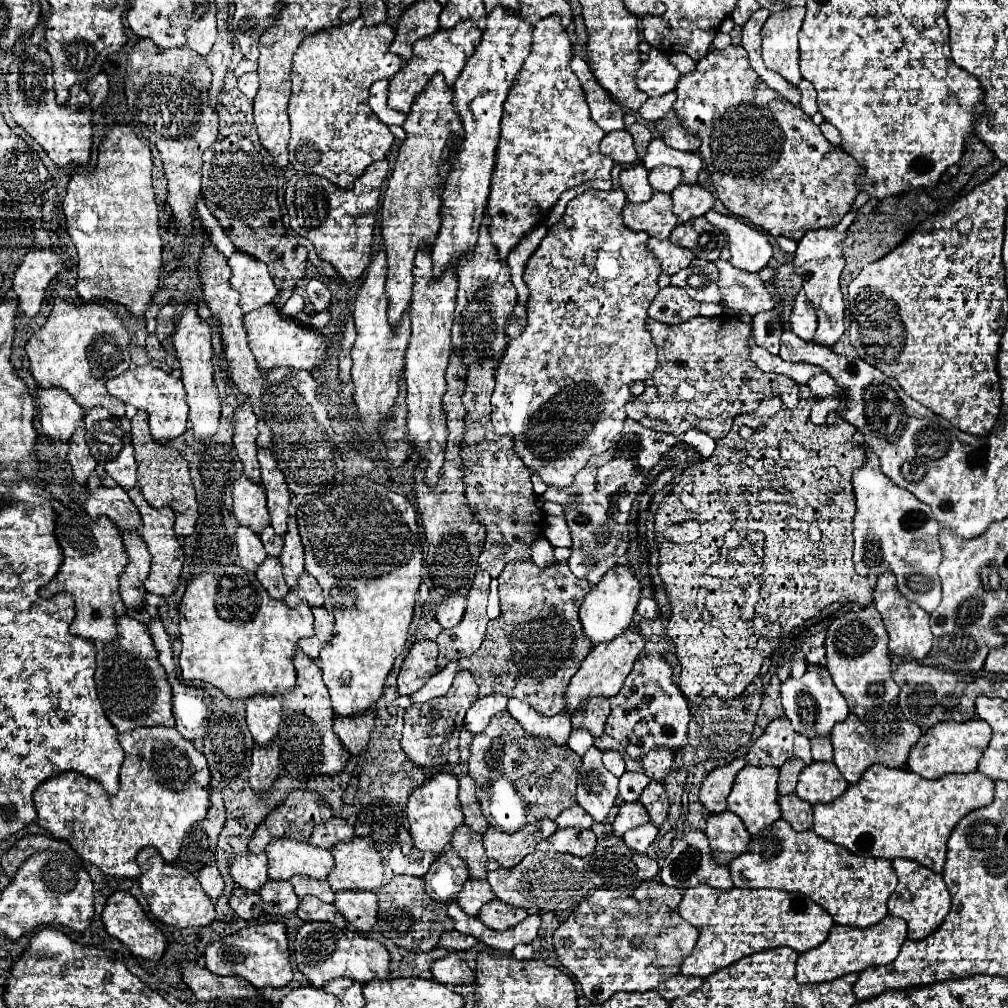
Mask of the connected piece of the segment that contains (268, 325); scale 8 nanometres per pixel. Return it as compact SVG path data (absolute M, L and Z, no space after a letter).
M262 305L260 309L248 313L244 317L244 325L248 329L248 343L252 353L256 355L256 361L260 369L270 369L276 365L288 365L292 369L312 369L322 363L326 347L324 337L314 333L312 327L302 327L294 319L284 317L276 305Z

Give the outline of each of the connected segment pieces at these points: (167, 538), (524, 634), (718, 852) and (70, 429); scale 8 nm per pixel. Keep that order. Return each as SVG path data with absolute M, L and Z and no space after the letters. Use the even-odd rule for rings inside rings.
M138 487L128 489L126 493L128 493L128 497L132 499L132 503L138 507L138 511L142 515L142 531L140 531L140 535L146 541L146 547L148 547L148 551L152 555L152 567L150 567L148 579L144 581L144 589L148 593L156 593L156 595L168 597L176 589L178 579L180 579L180 571L182 571L182 565L184 565L184 549L178 543L176 533L174 533L174 513L168 507L160 507L160 509L150 507L148 501L144 501L144 497L142 497Z
M532 559L508 563L498 581L502 613L498 619L488 623L482 647L470 657L464 657L460 661L460 669L466 669L474 675L480 687L478 697L486 697L492 693L516 695L518 699L522 697L522 701L530 703L542 715L558 715L564 711L564 693L568 681L574 677L584 657L592 649L592 643L588 641L588 637L584 637L584 629L578 619L578 607L590 591L590 583L586 579L578 579L568 569L568 561L558 561L558 565L552 565L552 569L540 569L536 563L532 563Z
M732 811L710 815L704 833L710 841L712 857L720 865L728 865L736 855L742 855L750 843L750 833Z
M60 387L36 391L40 405L40 423L48 437L54 441L68 441L82 421L80 405Z

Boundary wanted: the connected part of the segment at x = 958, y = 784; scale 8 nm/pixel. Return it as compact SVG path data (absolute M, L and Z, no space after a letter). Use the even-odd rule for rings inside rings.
M872 765L840 799L814 805L814 831L862 857L884 857L890 861L906 857L942 873L946 841L954 825L970 811L992 803L992 797L994 781L980 771L924 779L910 769Z

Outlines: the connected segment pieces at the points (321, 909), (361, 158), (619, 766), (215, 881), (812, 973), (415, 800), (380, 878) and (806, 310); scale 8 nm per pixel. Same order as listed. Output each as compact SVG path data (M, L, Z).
M304 897L304 899L300 899L300 905L296 909L296 915L302 921L328 921L328 923L340 927L340 929L346 927L346 921L336 911L336 907L330 905L330 903L322 903L316 897Z
M358 17L356 21L322 29L316 35L308 35L298 47L292 57L292 97L288 105L292 125L288 141L290 165L298 173L314 173L326 177L342 189L348 189L370 163L386 159L386 153L394 143L394 135L390 133L388 125L384 125L372 113L368 105L368 89L378 79L392 79L402 67L402 59L388 51L392 39L394 29L388 23L368 27L364 25L364 19Z
M606 751L606 753L604 753L604 763L610 765L612 773L616 773L618 777L622 777L622 773L624 773L624 769L626 769L622 753L618 753L618 751Z
M208 865L204 869L200 869L198 873L198 881L202 885L202 889L206 891L206 895L216 903L216 899L222 895L224 891L224 881L222 881L222 875L218 871L216 865Z
M884 917L878 925L874 927L842 927L834 925L830 929L828 939L814 947L812 951L806 951L798 957L796 961L796 981L798 983L822 983L822 981L834 981L838 977L844 977L848 973L862 973L868 967L878 967L878 965L888 965L892 963L898 953L902 943L906 941L906 925L898 917Z
M434 773L426 779L420 787L416 787L406 805L408 821L410 821L410 835L414 847L420 851L432 851L434 855L444 853L450 847L450 837L464 823L464 815L458 801L458 779L450 773Z
M354 837L332 847L334 869L328 875L332 891L368 889L378 891L384 883L384 865L368 837Z
M800 291L794 299L794 307L792 307L792 315L790 315L790 325L792 325L792 333L796 333L800 339L804 341L814 341L814 333L816 333L816 313L812 303L808 301L806 293Z

